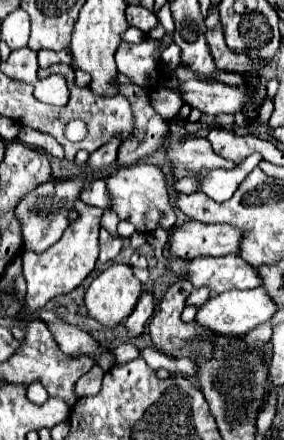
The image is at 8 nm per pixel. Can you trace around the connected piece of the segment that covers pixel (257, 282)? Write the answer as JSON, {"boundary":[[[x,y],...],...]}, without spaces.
{"boundary":[[[238,254],[194,258],[188,266],[188,280],[192,280],[194,288],[210,286],[214,294],[262,286],[258,270]]]}

